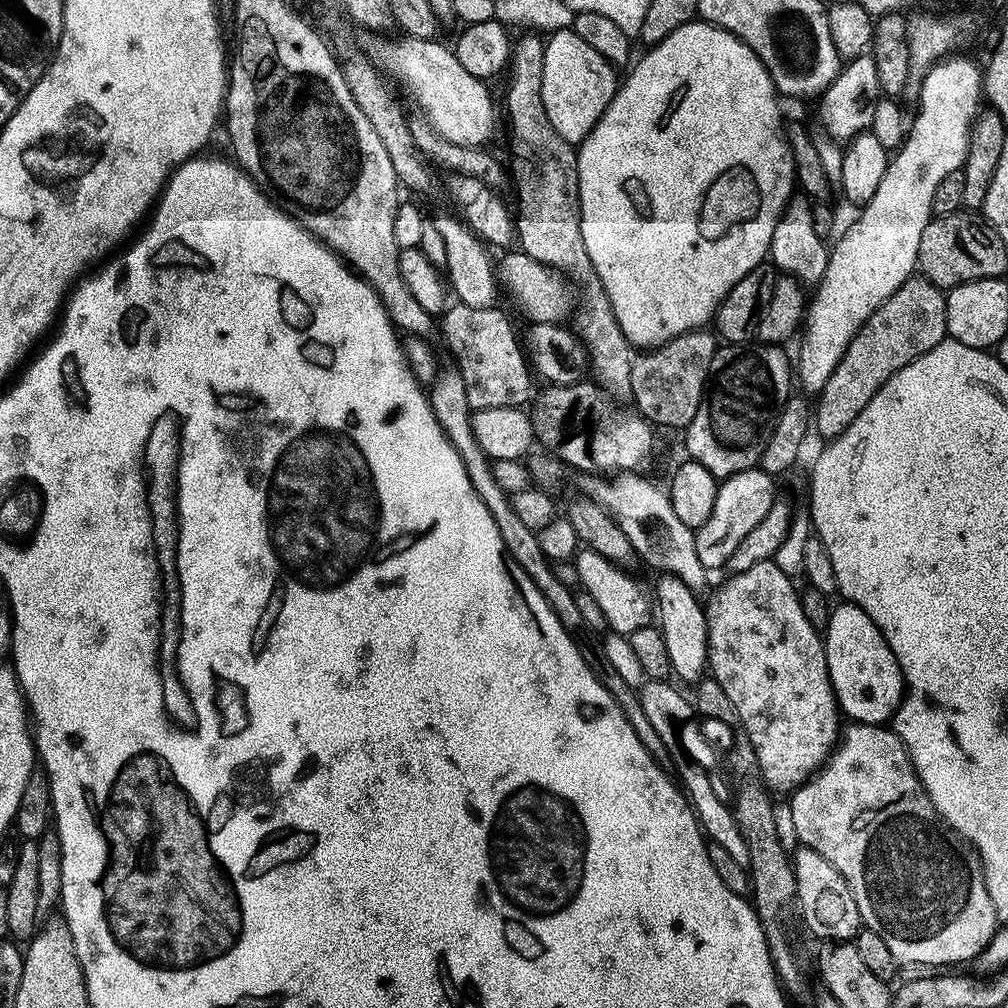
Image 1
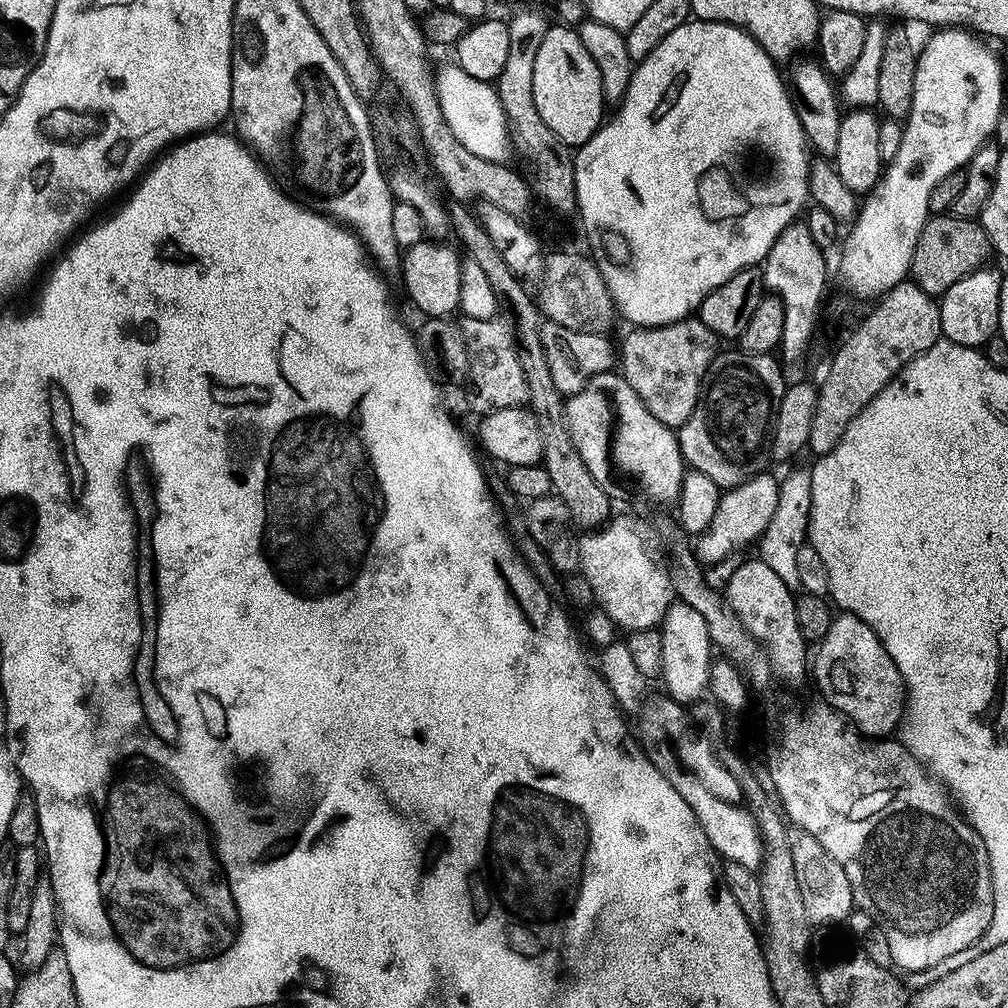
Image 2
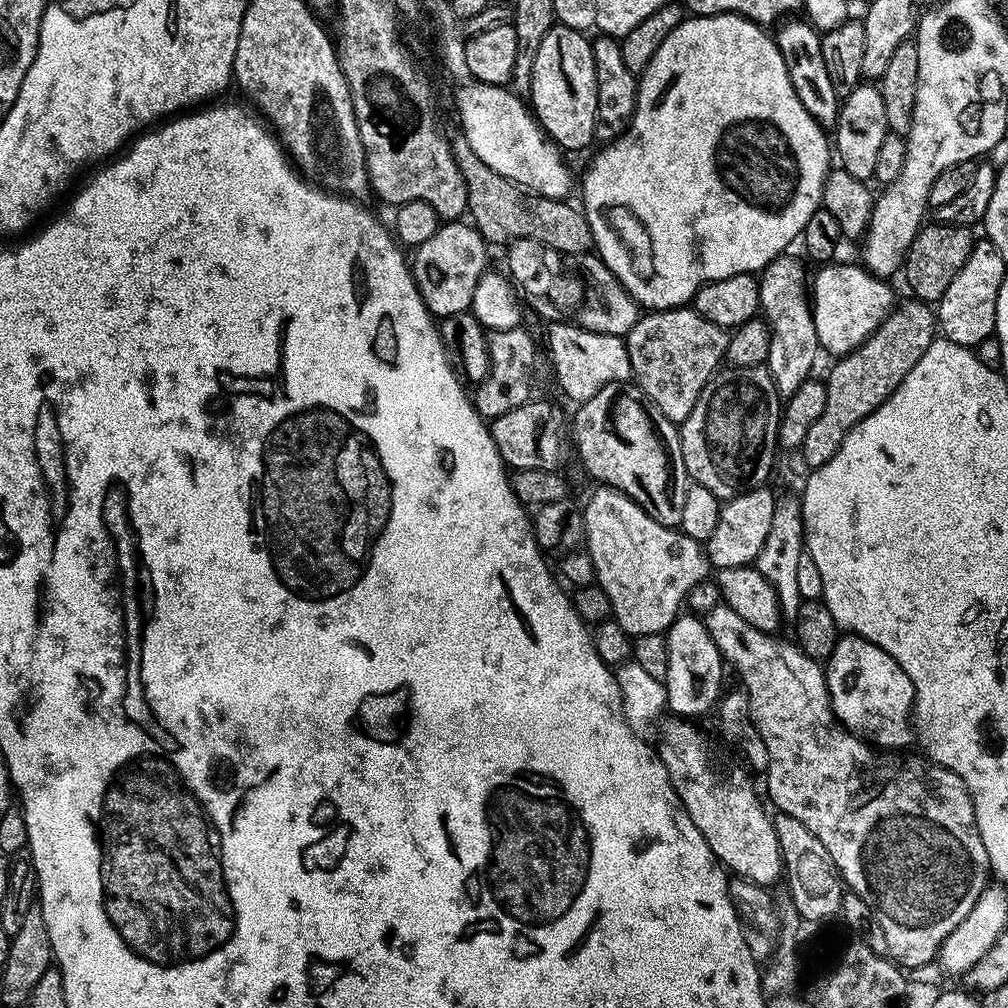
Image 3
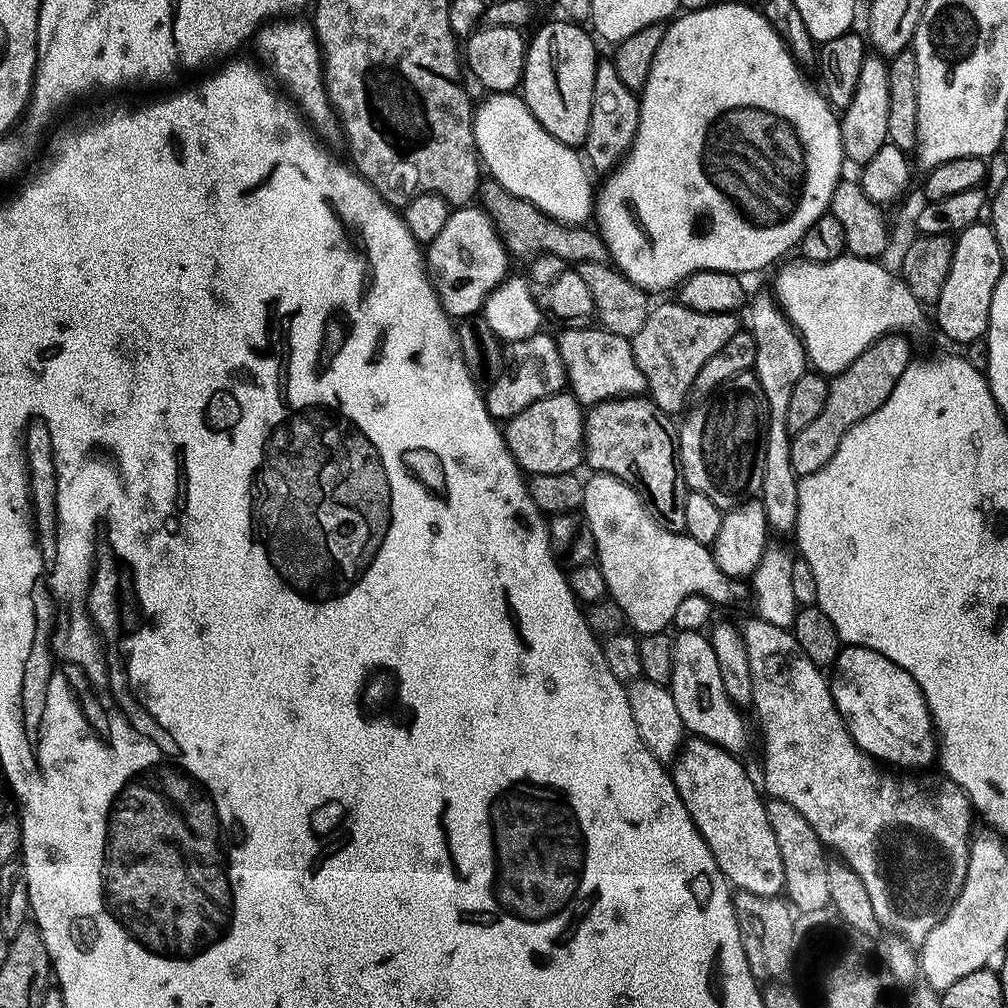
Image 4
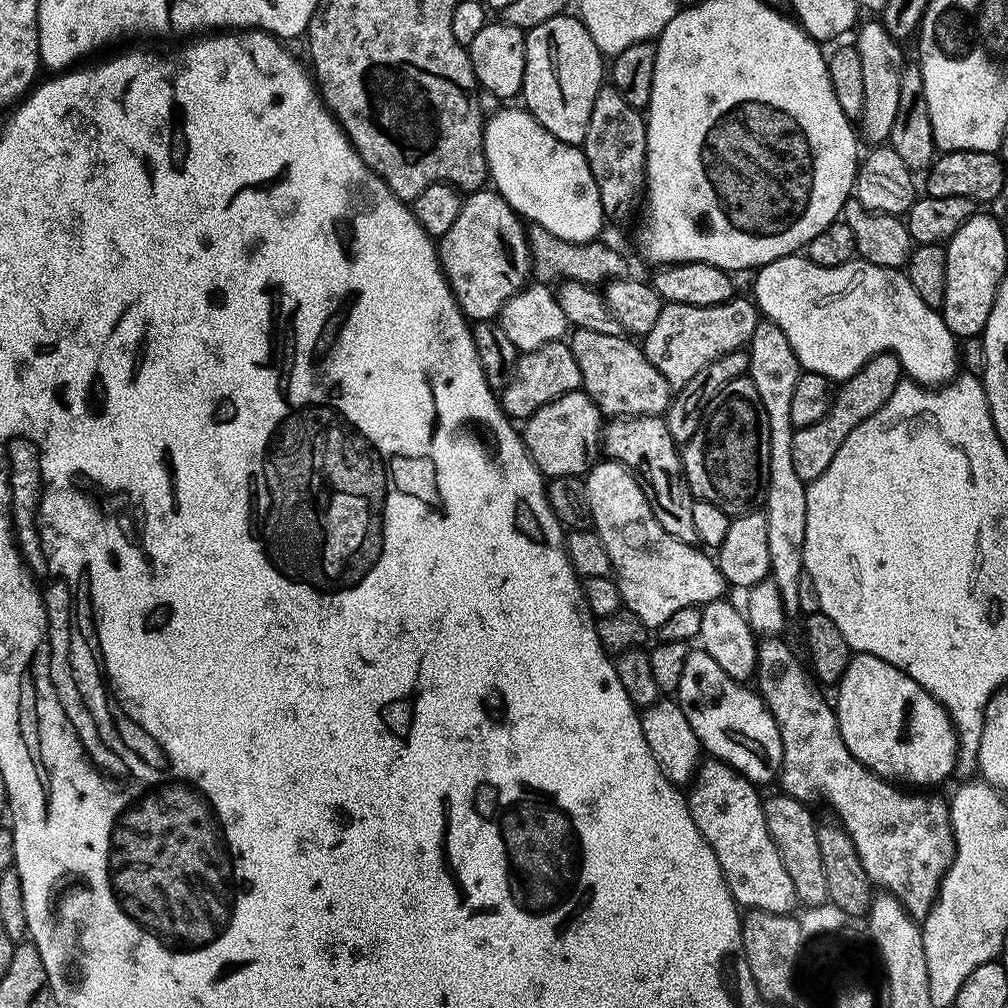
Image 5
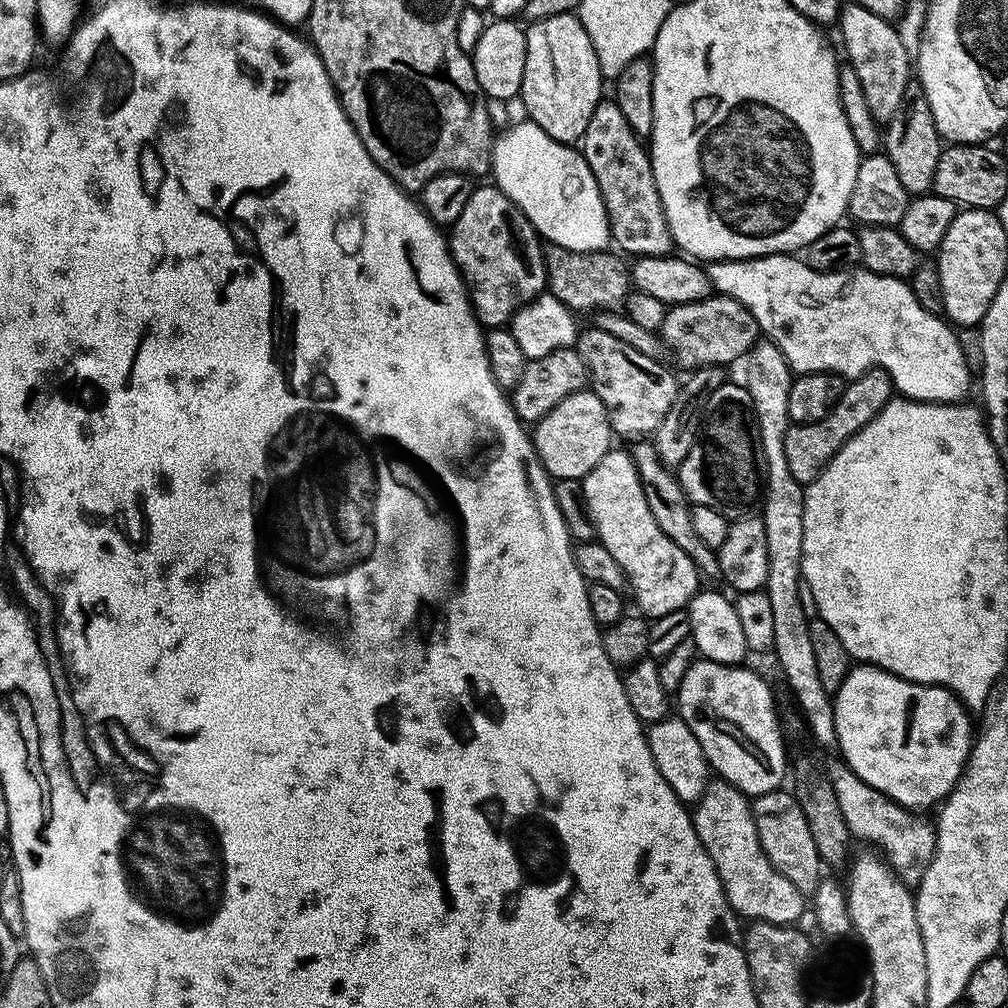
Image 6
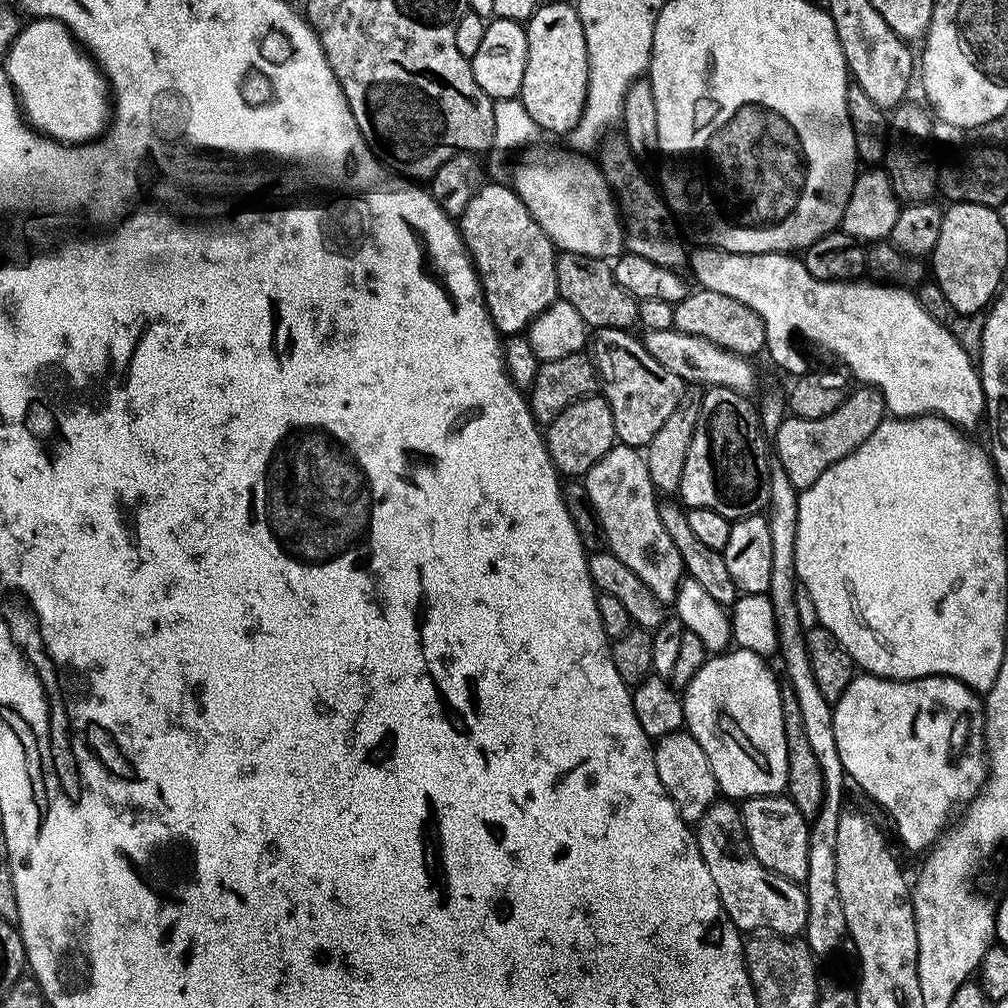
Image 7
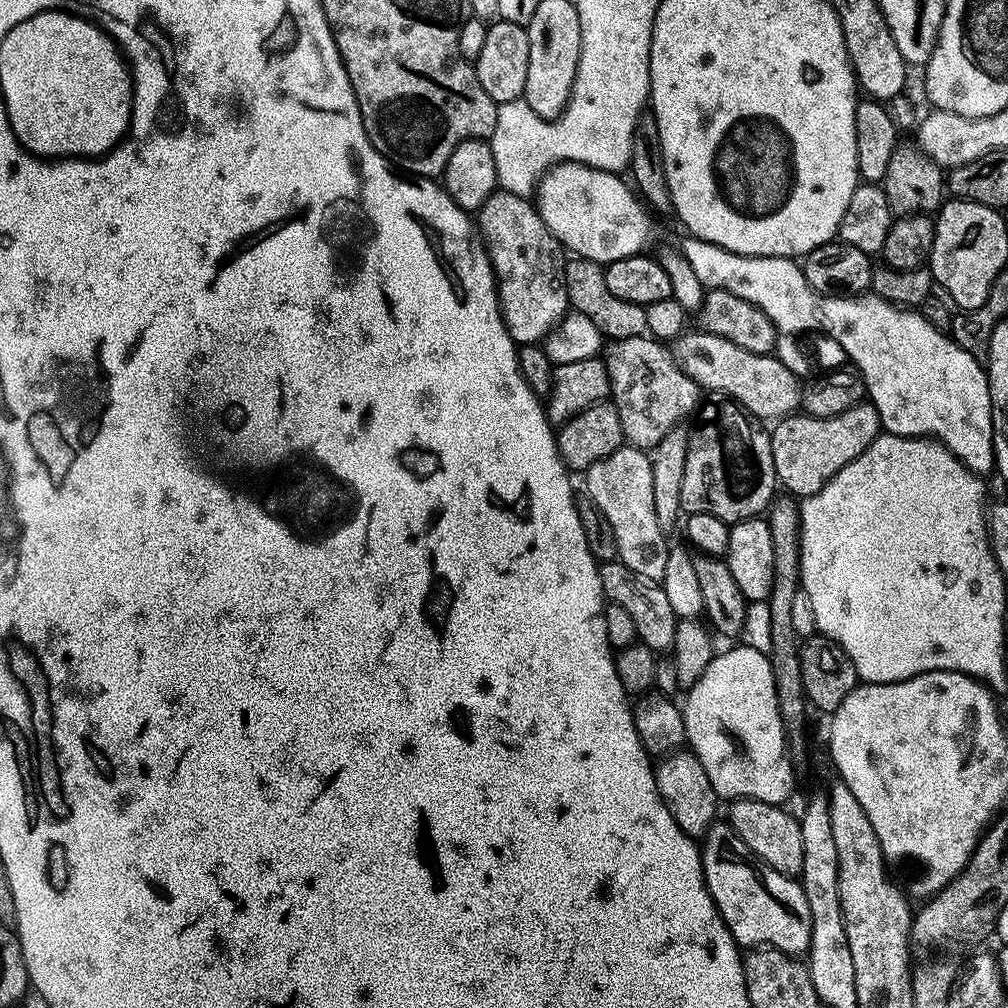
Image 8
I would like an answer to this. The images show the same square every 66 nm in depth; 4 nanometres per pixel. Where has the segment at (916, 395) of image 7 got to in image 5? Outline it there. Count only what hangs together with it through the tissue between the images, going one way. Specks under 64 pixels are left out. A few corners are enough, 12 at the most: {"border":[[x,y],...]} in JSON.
{"border":[[804,254],[751,299],[834,382],[890,352],[943,386],[958,340],[907,275]]}

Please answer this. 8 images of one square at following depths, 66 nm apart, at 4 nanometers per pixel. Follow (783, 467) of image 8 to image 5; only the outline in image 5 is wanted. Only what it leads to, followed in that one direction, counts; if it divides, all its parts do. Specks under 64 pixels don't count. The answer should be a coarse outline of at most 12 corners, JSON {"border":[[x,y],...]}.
{"border":[[882,352],[836,389],[832,409],[793,431],[805,482],[834,462],[846,434],[900,385],[900,359]]}

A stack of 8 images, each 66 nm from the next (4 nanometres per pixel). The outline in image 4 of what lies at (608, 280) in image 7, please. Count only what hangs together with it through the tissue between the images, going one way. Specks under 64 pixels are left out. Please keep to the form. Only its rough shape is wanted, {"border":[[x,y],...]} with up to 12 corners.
{"border":[[499,183],[478,198],[511,255],[605,263],[595,229],[563,225]]}

